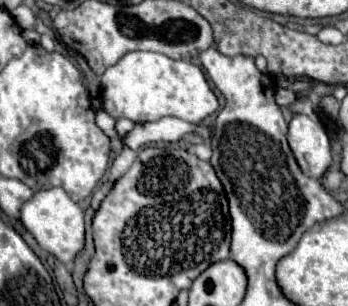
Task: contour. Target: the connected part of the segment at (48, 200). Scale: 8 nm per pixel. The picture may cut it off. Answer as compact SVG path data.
M47 188L37 190L23 206L21 206L21 224L27 228L27 232L33 234L33 238L39 242L39 246L53 254L63 264L73 262L79 250L85 246L85 226L83 226L83 210L77 202L73 202L63 188Z

